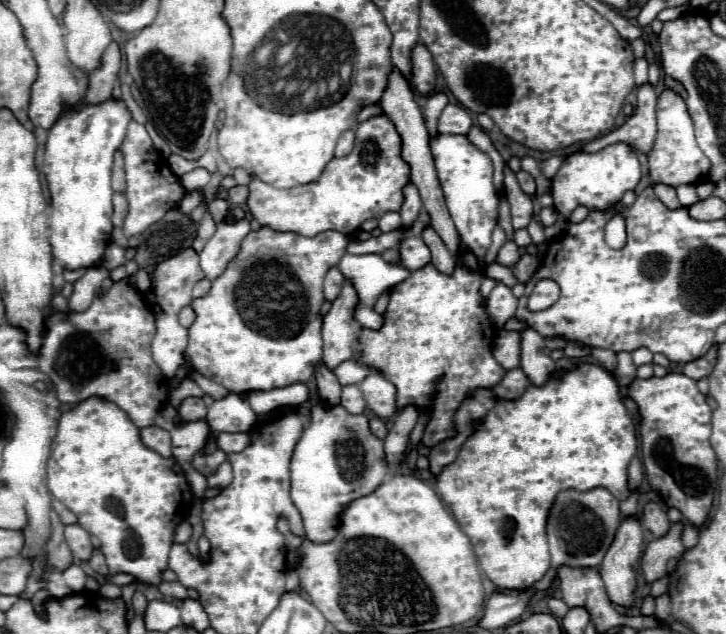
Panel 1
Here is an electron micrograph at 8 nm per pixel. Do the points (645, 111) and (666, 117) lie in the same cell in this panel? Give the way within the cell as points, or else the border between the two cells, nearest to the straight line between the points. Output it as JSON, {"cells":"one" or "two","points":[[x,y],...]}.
{"cells":"two","points":[[646,156],[653,150],[658,133],[656,118],[656,104],[658,99],[658,93]]}

